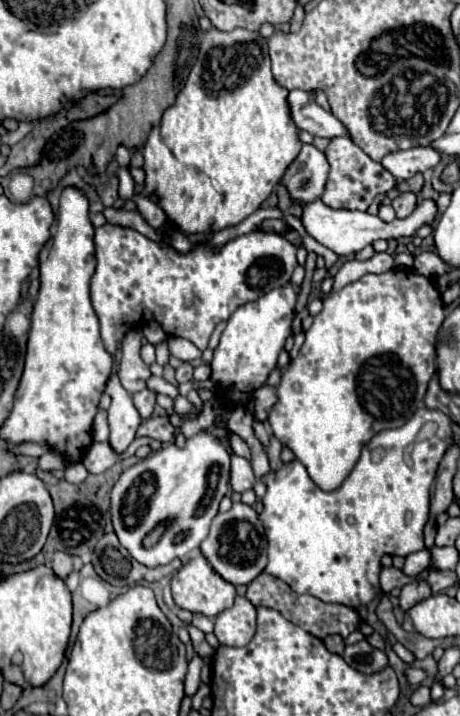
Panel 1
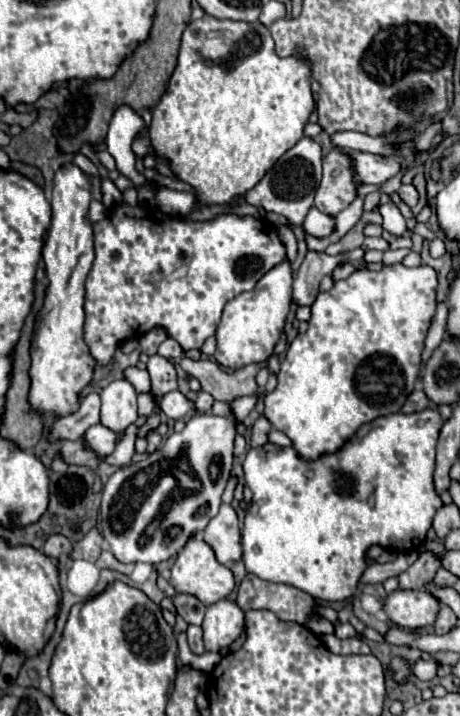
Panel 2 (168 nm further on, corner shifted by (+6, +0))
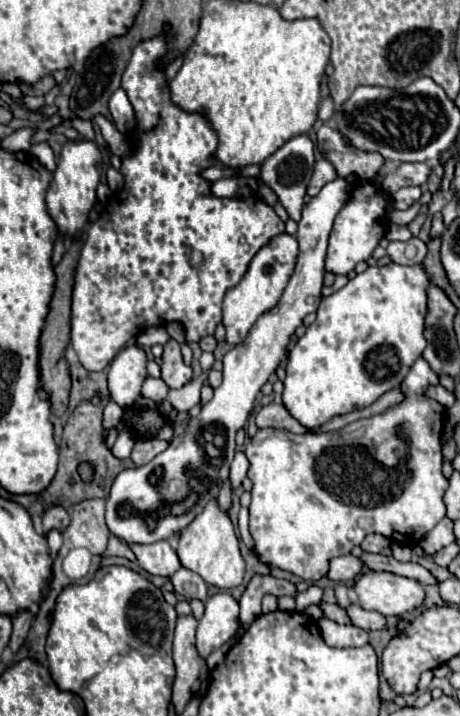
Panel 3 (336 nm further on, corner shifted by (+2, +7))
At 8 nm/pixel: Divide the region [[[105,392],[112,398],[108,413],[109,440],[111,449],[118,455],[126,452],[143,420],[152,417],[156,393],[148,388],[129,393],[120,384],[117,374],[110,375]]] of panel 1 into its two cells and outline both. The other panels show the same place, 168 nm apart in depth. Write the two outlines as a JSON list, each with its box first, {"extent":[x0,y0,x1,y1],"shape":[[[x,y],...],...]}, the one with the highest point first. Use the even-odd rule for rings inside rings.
[{"extent":[105,374,142,455],"shape":[[[117,374],[110,375],[105,392],[112,398],[108,413],[109,440],[111,449],[118,455],[126,452],[134,438],[142,417],[132,403],[131,393],[120,384]]]},{"extent":[131,388,156,421],"shape":[[[144,388],[144,390],[140,390],[139,392],[131,393],[132,403],[140,413],[142,421],[148,420],[148,418],[153,416],[152,413],[155,409],[155,396],[156,393],[150,391],[148,388]]]}]

